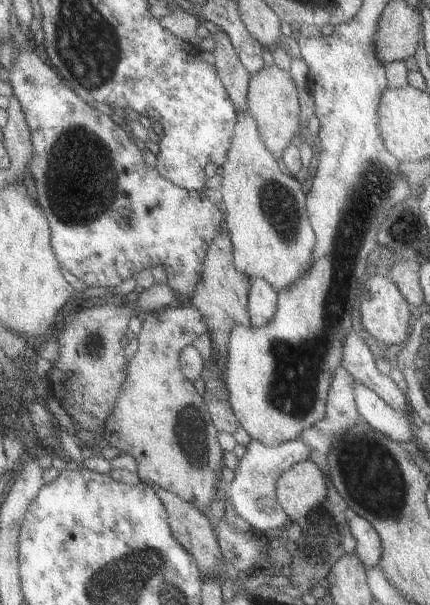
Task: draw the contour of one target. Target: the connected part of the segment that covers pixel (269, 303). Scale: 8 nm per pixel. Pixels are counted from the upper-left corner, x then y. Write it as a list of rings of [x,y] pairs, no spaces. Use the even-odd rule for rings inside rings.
[[[252,277],[251,283],[249,306],[253,324],[256,327],[265,327],[277,315],[280,294],[266,279]]]

